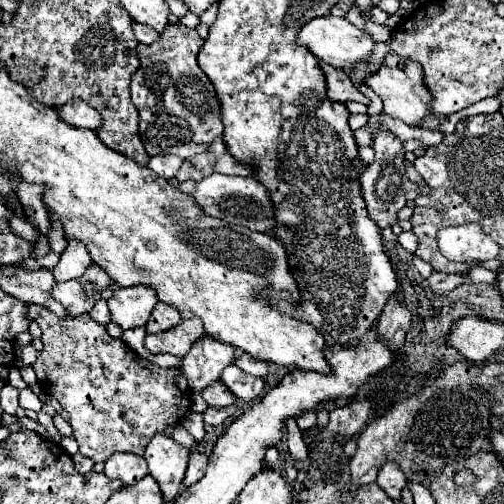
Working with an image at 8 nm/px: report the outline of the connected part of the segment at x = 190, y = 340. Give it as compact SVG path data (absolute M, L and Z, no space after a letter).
M199 317L183 319L177 327L145 337L145 347L151 353L171 353L177 357L185 357L191 345L199 339L207 337L203 329L203 321Z

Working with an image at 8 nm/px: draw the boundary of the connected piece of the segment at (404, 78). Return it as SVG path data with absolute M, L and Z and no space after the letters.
M407 61L405 67L381 65L377 69L377 73L367 79L367 85L383 99L383 111L389 117L397 117L397 119L405 121L407 125L417 127L425 117L431 115L433 97L431 97L431 91L427 89L427 85L423 81L423 69L415 61Z

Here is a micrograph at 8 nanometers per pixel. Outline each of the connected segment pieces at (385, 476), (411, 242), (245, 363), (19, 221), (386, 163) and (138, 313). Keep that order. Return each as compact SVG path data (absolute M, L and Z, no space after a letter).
M383 467L381 473L377 475L377 485L393 499L399 501L401 499L401 489L407 485L407 479L403 475L403 471L399 467Z
M405 231L405 233L401 233L399 237L397 237L397 241L399 241L399 245L401 247L405 247L407 251L411 251L411 253L415 253L415 249L417 249L417 237L413 235L413 231Z
M243 355L243 357L239 357L239 359L235 359L233 361L239 369L243 369L245 373L249 373L249 375L255 375L255 377L267 377L267 373L269 373L269 369L267 369L267 363L265 361L259 361L259 359L255 359L255 357L251 357L251 355Z
M11 217L9 227L15 235L19 235L21 239L25 239L29 243L37 243L37 239L39 239L39 233L35 231L35 227L25 217Z
M381 129L375 139L373 139L373 151L375 151L375 161L367 167L367 171L361 175L361 191L363 191L363 201L369 217L375 221L379 229L385 229L397 221L397 211L405 207L407 203L407 193L417 191L419 185L415 185L407 177L407 165L405 165L405 151L403 151L403 141L395 137L391 131Z
M135 285L135 287L119 287L113 297L107 301L111 319L121 329L143 327L157 305L157 293L151 287Z

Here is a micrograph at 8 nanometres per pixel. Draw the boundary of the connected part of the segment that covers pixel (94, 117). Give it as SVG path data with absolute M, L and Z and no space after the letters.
M69 101L63 107L59 107L59 115L75 127L83 127L83 129L99 129L101 127L101 113L95 111L89 103L85 101Z

